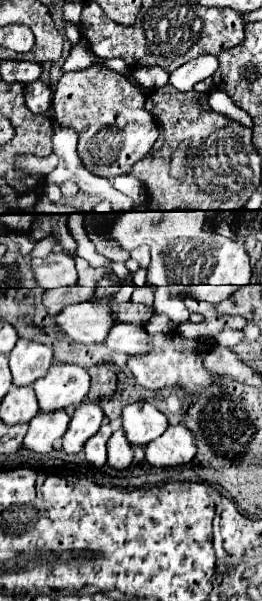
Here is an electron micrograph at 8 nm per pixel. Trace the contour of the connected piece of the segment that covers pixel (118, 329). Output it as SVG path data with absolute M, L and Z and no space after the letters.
M116 323L108 337L104 339L104 345L112 351L120 351L126 355L138 355L144 351L144 339L148 339L148 333L142 325L132 323Z

